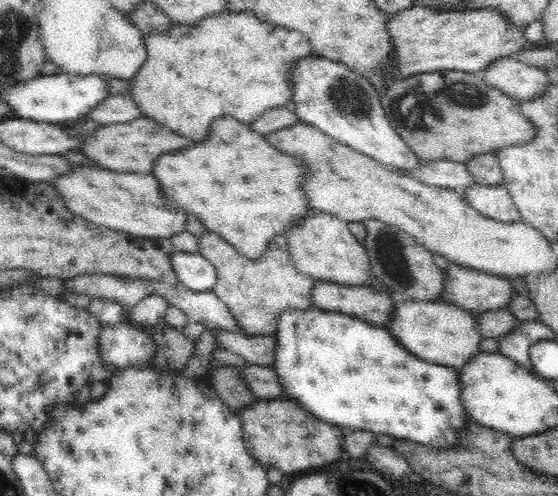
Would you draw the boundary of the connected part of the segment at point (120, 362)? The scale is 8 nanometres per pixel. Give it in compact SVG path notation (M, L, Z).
M123 322L101 328L101 356L111 367L144 368L161 348L145 330Z

